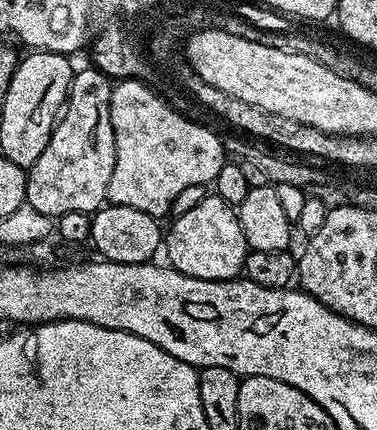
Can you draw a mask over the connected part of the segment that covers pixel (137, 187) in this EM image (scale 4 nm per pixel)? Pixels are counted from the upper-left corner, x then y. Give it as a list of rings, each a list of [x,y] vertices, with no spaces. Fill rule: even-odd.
[[[177,109],[174,114],[153,114],[153,122],[111,122],[115,132],[115,172],[111,172],[111,184],[107,184],[107,199],[112,205],[139,208],[155,219],[169,214],[175,196],[187,188],[208,187],[219,176],[219,168],[227,161],[227,146],[213,130],[184,118]]]

